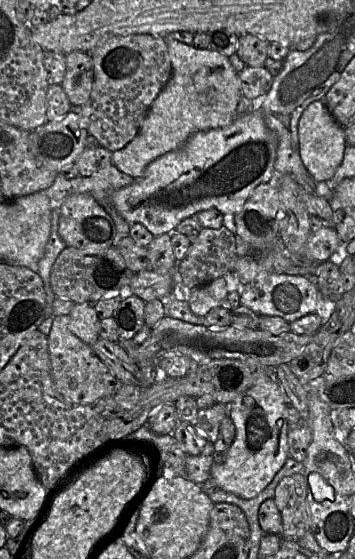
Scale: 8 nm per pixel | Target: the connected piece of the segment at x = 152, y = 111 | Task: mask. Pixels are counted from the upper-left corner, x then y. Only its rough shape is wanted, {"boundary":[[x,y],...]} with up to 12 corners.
{"boundary":[[167,40],[172,75],[138,134],[112,152],[137,179],[242,97],[228,57]]}

